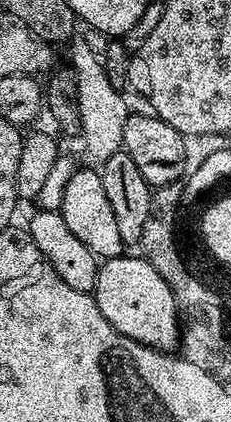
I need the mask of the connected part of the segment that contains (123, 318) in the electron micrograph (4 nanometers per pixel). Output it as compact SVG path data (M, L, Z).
M122 253L116 259L106 259L99 264L94 298L102 317L114 325L120 335L130 337L156 351L171 352L182 335L182 320L176 309L174 293L170 285L143 257L131 259Z

